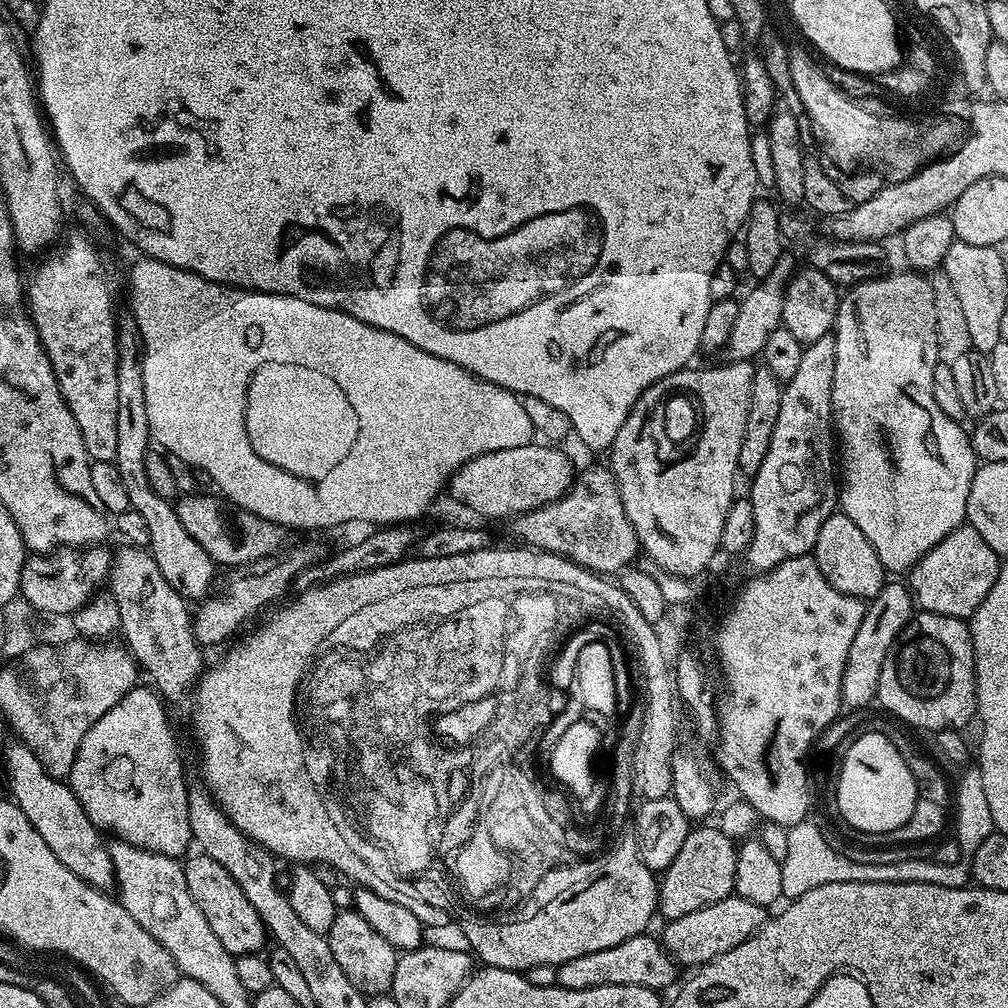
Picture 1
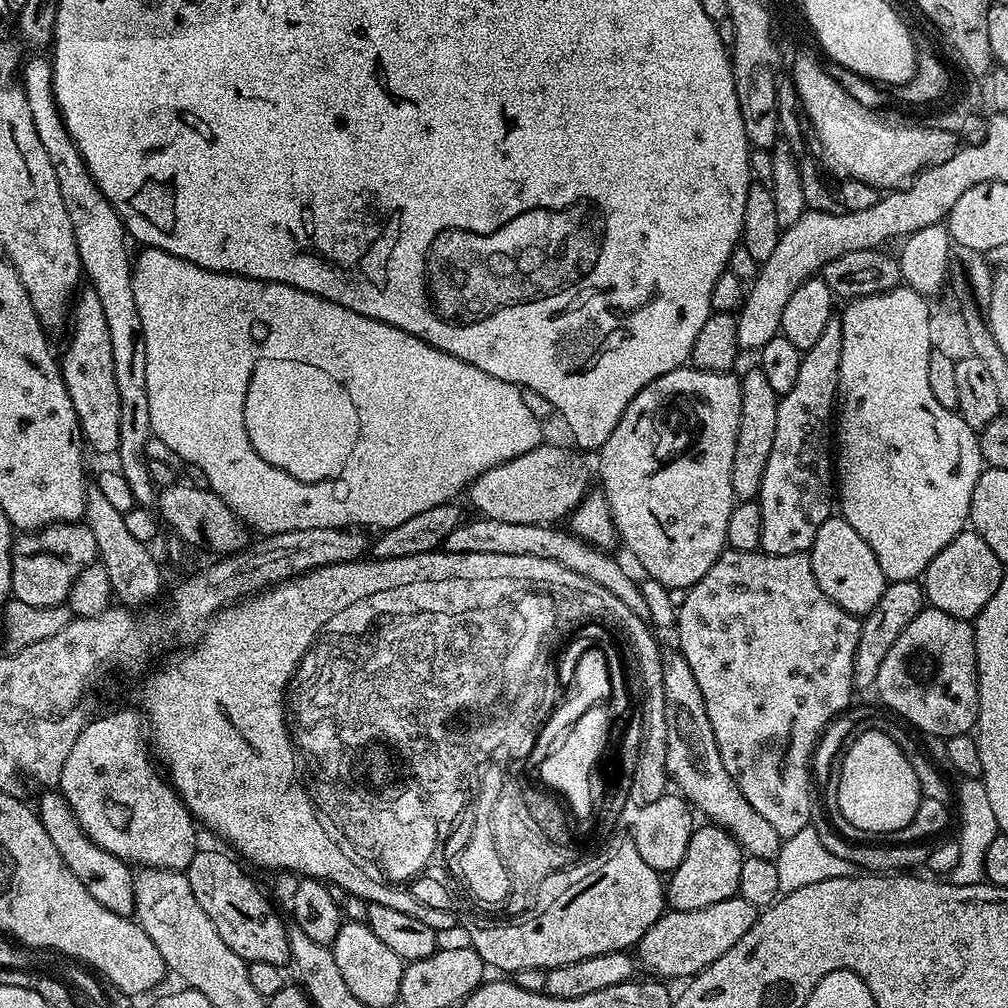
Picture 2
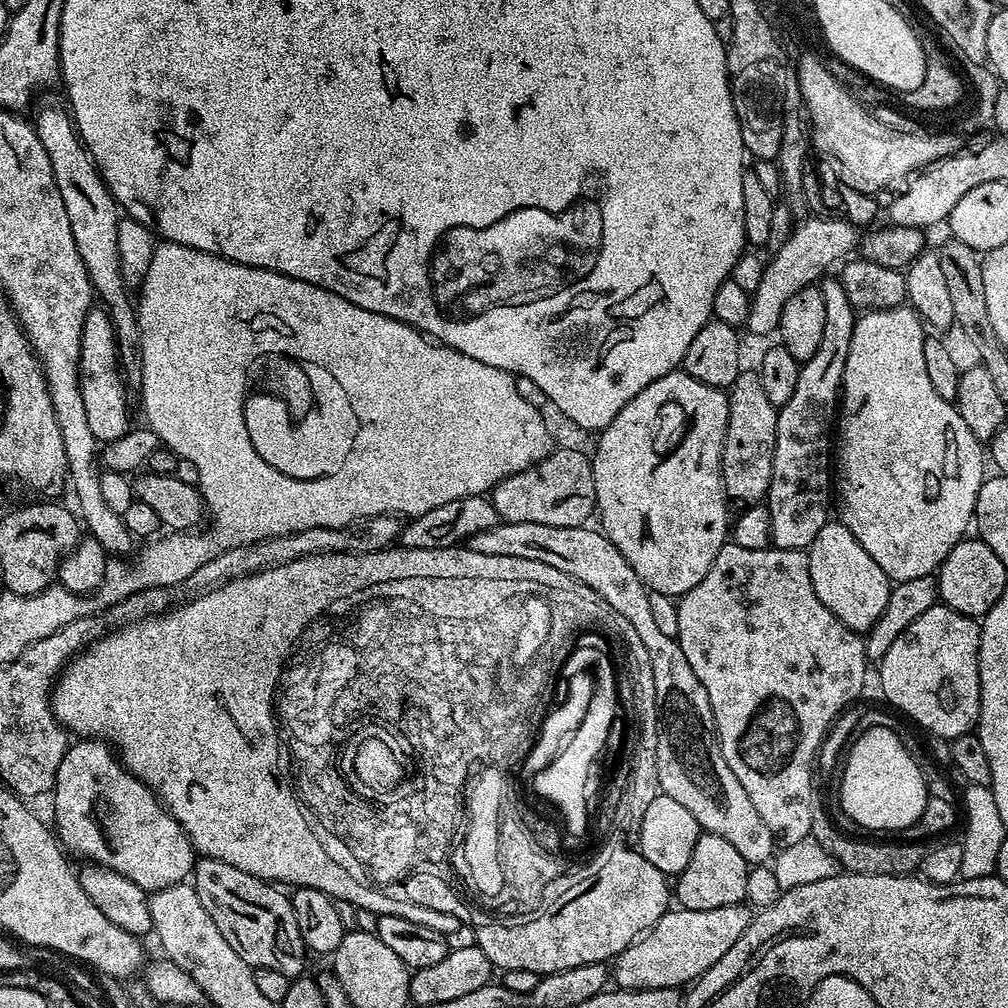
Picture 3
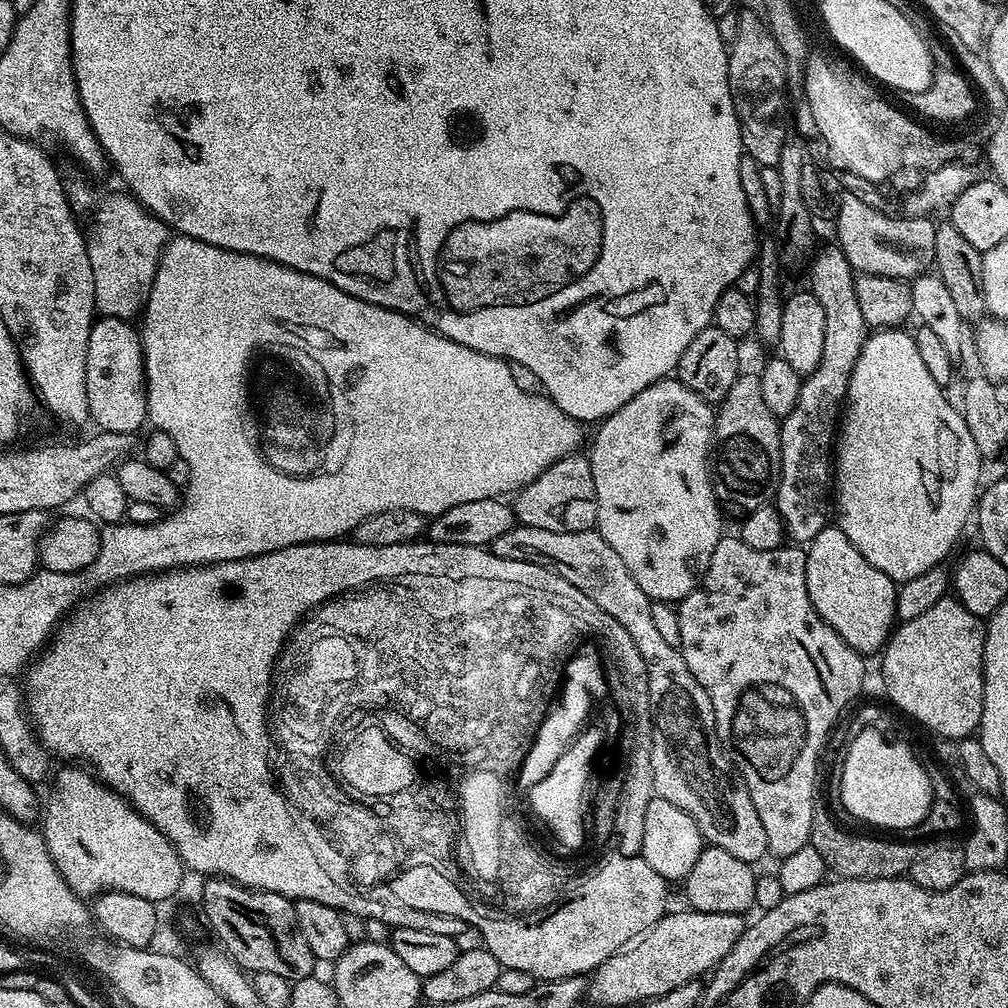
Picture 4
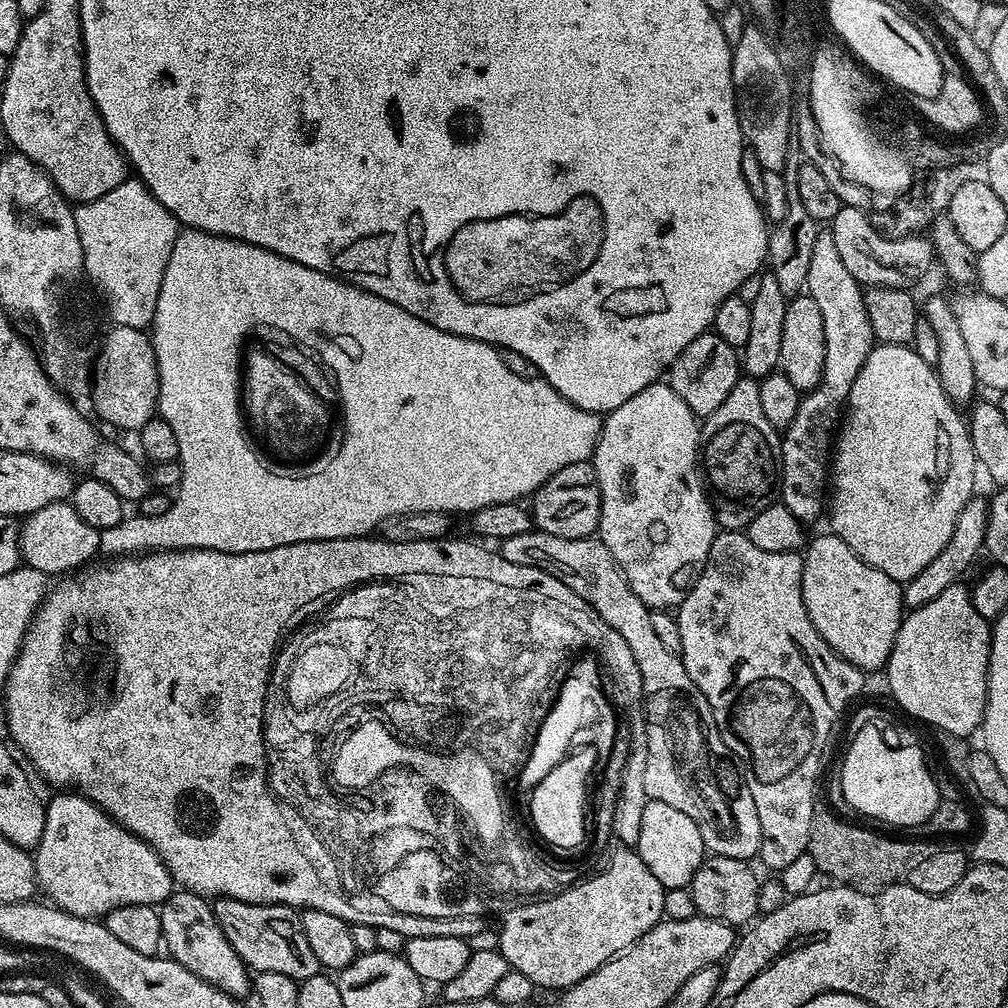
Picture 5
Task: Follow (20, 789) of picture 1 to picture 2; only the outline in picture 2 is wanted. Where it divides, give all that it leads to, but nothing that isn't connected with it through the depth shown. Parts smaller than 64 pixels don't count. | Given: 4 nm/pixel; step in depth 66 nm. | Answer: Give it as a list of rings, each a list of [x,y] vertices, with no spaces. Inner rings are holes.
[[[48,790],[43,793],[40,804],[38,803],[38,815],[46,834],[50,834],[50,842],[62,854],[62,862],[70,866],[70,874],[86,886],[86,891],[98,902],[100,906],[106,906],[119,916],[131,917],[136,911],[136,899],[134,898],[134,882],[136,881],[133,869],[125,861],[120,860],[114,854],[102,850],[82,830],[78,818],[74,818],[74,810],[65,802],[59,791]]]

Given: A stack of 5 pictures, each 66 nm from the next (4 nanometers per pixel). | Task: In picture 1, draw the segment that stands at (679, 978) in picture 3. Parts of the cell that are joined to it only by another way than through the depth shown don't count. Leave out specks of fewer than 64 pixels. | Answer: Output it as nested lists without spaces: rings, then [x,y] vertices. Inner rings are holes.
[[[730,895],[722,898],[722,902],[714,902],[710,906],[702,906],[702,910],[694,910],[694,914],[682,914],[682,918],[674,918],[663,926],[662,943],[669,956],[677,965],[692,964],[699,966],[709,964],[718,954],[726,954],[726,950],[734,950],[742,942],[746,942],[766,919],[765,905],[758,902],[746,902],[746,898]]]

